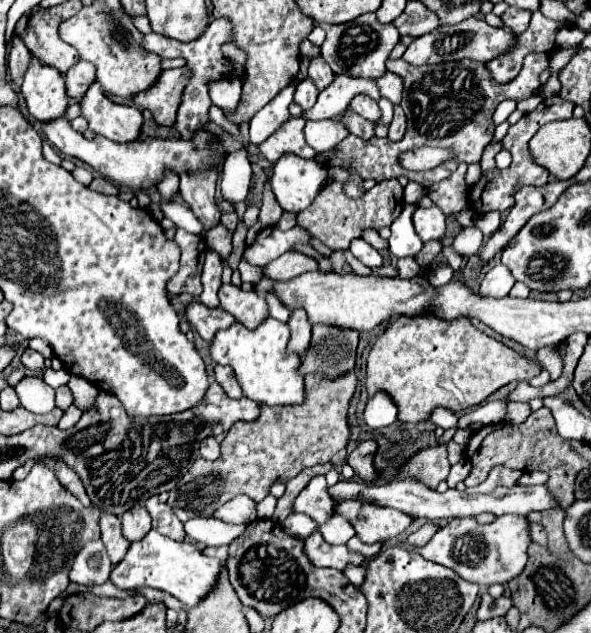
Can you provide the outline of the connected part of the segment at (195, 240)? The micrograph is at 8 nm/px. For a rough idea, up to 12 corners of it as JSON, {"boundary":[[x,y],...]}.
{"boundary":[[184,229],[174,241],[182,249],[170,295],[202,293],[200,275],[208,247]]}

